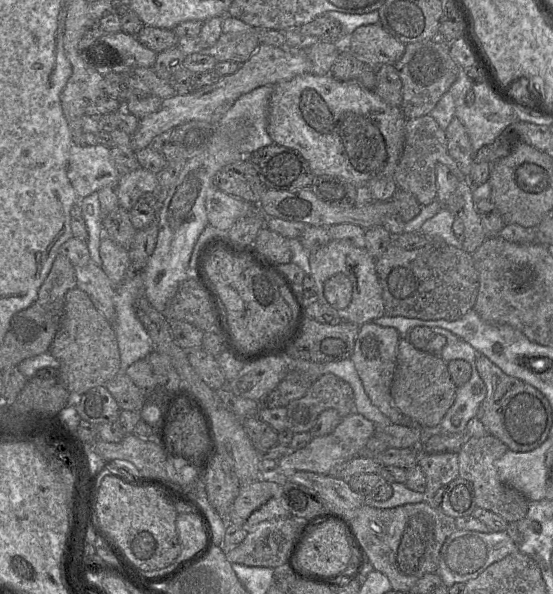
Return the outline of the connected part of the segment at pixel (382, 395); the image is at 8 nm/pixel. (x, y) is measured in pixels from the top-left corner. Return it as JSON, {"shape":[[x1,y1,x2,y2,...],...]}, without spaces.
{"shape":[[372,322,365,323,359,328,350,359,354,363,364,390,371,402,393,424,407,427,420,427,417,422,404,415,394,406,391,397,391,386,397,365,397,351,400,338,399,332,393,327,383,327]]}

